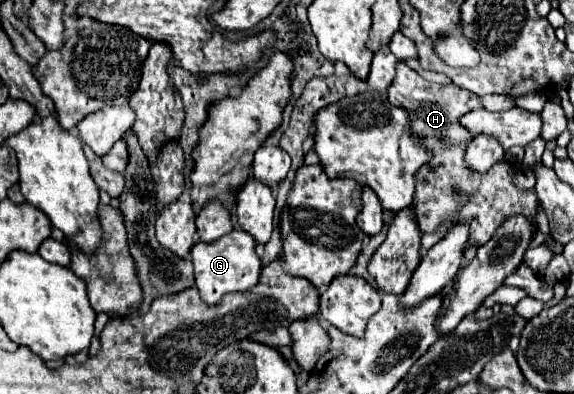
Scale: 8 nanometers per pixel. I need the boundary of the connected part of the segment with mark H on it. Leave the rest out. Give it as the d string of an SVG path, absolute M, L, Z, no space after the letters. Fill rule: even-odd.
M404 63L396 65L396 77L392 85L388 87L388 101L396 107L410 111L410 125L412 133L420 137L420 145L424 145L432 153L432 161L428 165L422 165L416 173L416 217L422 233L436 233L442 223L448 223L448 229L452 229L458 223L464 223L470 227L470 235L466 241L466 247L480 247L494 231L512 215L524 215L534 225L538 217L538 195L534 189L526 191L514 185L516 167L502 159L498 161L488 173L472 173L464 165L464 149L468 147L468 129L460 125L460 117L464 113L470 113L474 109L482 107L480 97L476 97L472 91L460 89L458 85L438 85L422 79L414 69L410 69ZM460 199L468 199L462 207L458 207Z

